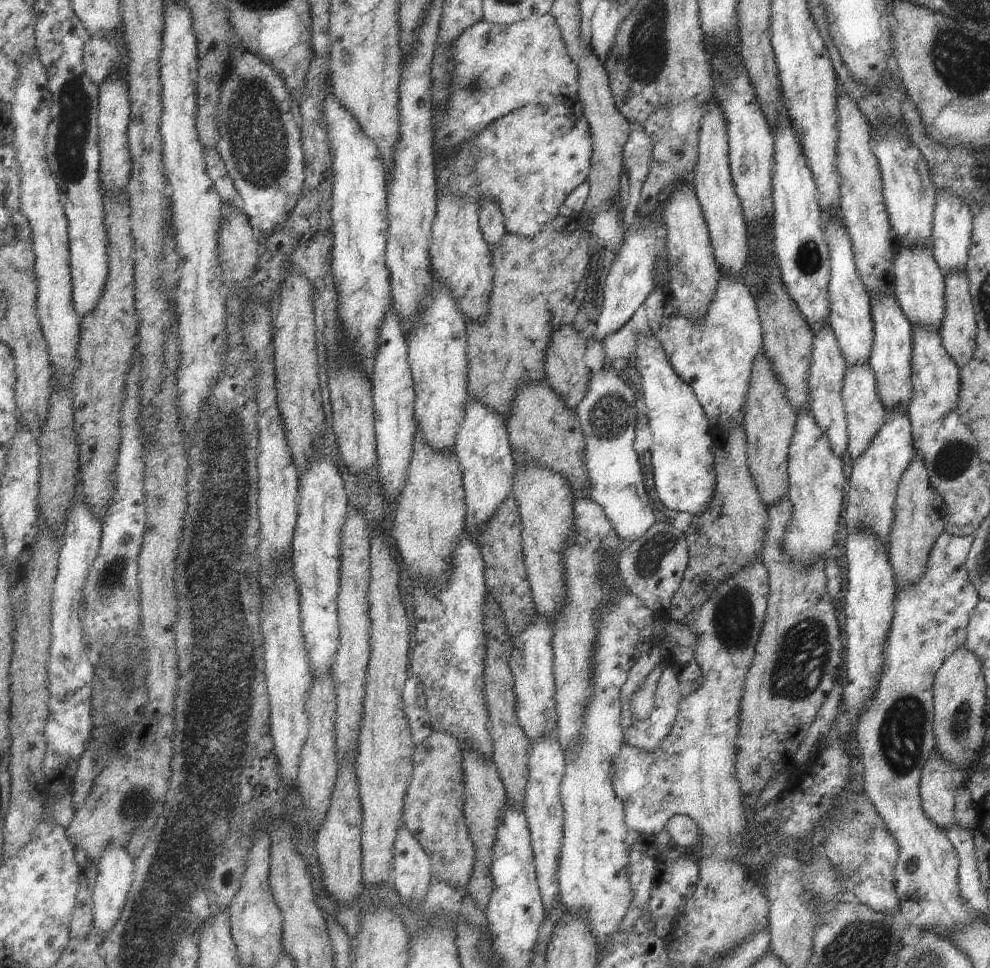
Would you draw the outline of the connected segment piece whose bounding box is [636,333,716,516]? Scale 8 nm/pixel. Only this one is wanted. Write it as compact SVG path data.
M651 333L645 337L638 335L636 367L642 380L641 395L644 396L646 413L653 433L651 461L656 494L668 509L679 513L689 513L691 516L700 515L712 500L713 484L716 484L716 478L713 478L714 454L711 454L711 438L707 434L707 418L703 416L704 409L689 383L680 377L671 364L663 343L656 335Z

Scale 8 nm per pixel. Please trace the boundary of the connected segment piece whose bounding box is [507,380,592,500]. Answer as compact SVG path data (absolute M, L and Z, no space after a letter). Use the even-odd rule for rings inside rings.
M545 380L527 383L516 396L512 406L508 431L514 458L517 463L537 463L542 467L562 474L570 484L574 497L587 499L584 493L592 486L584 456L586 455L586 436L578 414L570 409Z

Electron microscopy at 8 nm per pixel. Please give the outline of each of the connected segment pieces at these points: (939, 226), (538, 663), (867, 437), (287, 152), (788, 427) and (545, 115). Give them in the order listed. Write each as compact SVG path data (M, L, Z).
M944 190L936 192L934 196L934 209L932 212L931 248L932 257L939 267L942 275L952 271L964 270L967 249L972 233L972 217L968 211L967 204L956 197L947 194Z
M539 615L534 625L513 642L515 652L508 662L516 681L517 714L525 734L531 741L540 741L545 736L549 737L550 733L559 728L554 631L553 623L549 623Z
M868 363L845 367L840 395L846 414L846 450L849 458L854 461L867 450L874 434L881 428L885 416L884 406L876 393L875 377L868 367Z
M236 46L230 58L228 77L222 86L220 105L216 116L219 134L216 149L225 162L235 186L243 199L242 212L248 216L253 228L264 237L272 236L299 205L305 182L305 154L300 117L291 91L280 72L260 56Z
M763 350L754 358L753 362L751 385L747 390L742 427L747 440L749 472L760 501L764 506L770 507L785 497L788 491L786 464L796 414L787 402L784 388L777 382L776 375L773 374L770 362L764 356Z
M578 100L574 105L527 105L514 110L481 130L465 146L461 145L452 157L445 157L440 165L437 165L437 150L435 152L437 186L452 191L457 197L472 199L479 206L484 199L492 199L504 214L508 232L532 239L559 216L568 196L587 182L592 172L594 146L592 127L585 116L582 102Z

